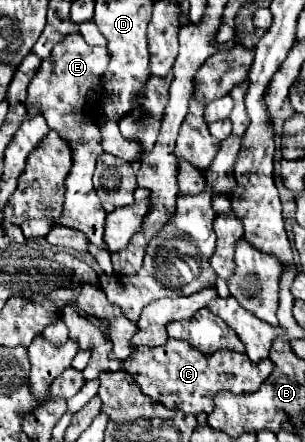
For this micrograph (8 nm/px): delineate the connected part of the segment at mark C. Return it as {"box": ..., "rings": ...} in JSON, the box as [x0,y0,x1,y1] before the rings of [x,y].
{"box":[121,340,273,414],"rings":[[[167,340],[165,346],[147,348],[139,346],[123,362],[121,370],[127,370],[143,390],[143,394],[159,400],[167,408],[179,408],[185,414],[209,414],[213,410],[213,394],[217,390],[231,390],[235,394],[247,394],[259,390],[273,370],[269,358],[253,364],[245,354],[231,350],[217,350],[215,354],[199,354],[193,346],[183,340]]]}

